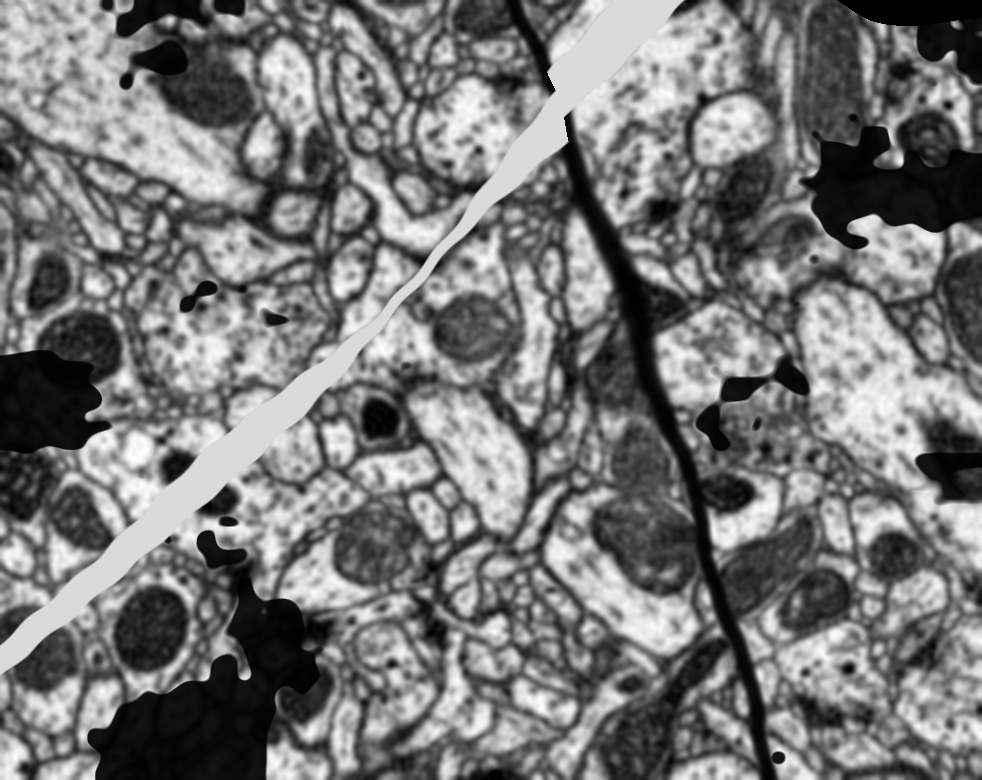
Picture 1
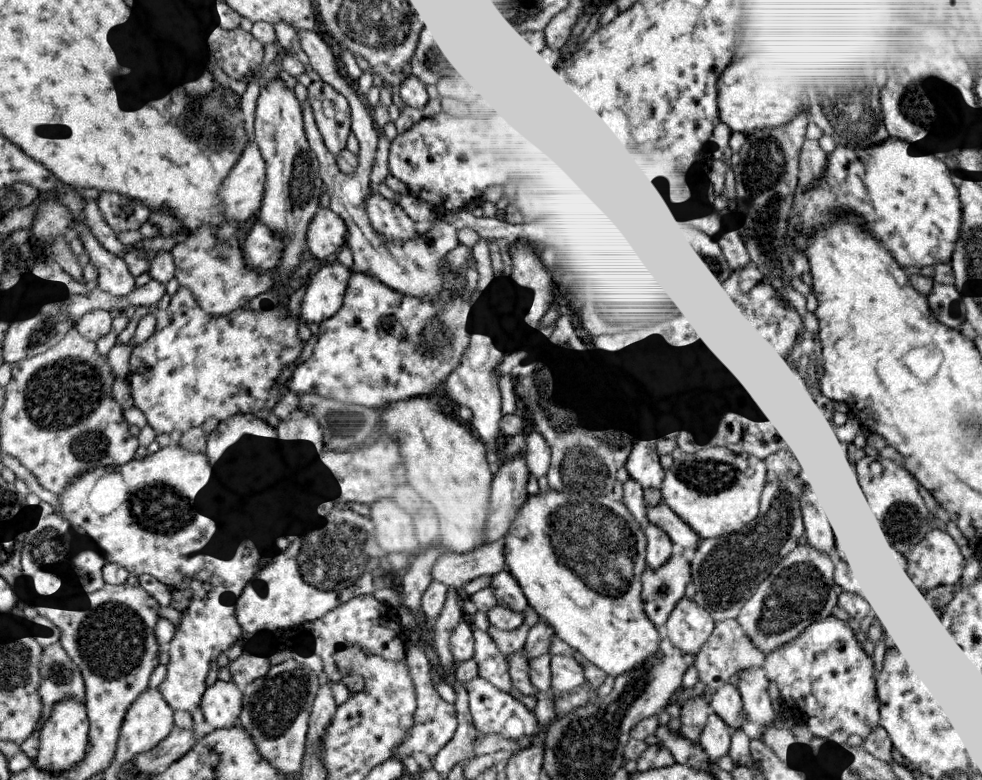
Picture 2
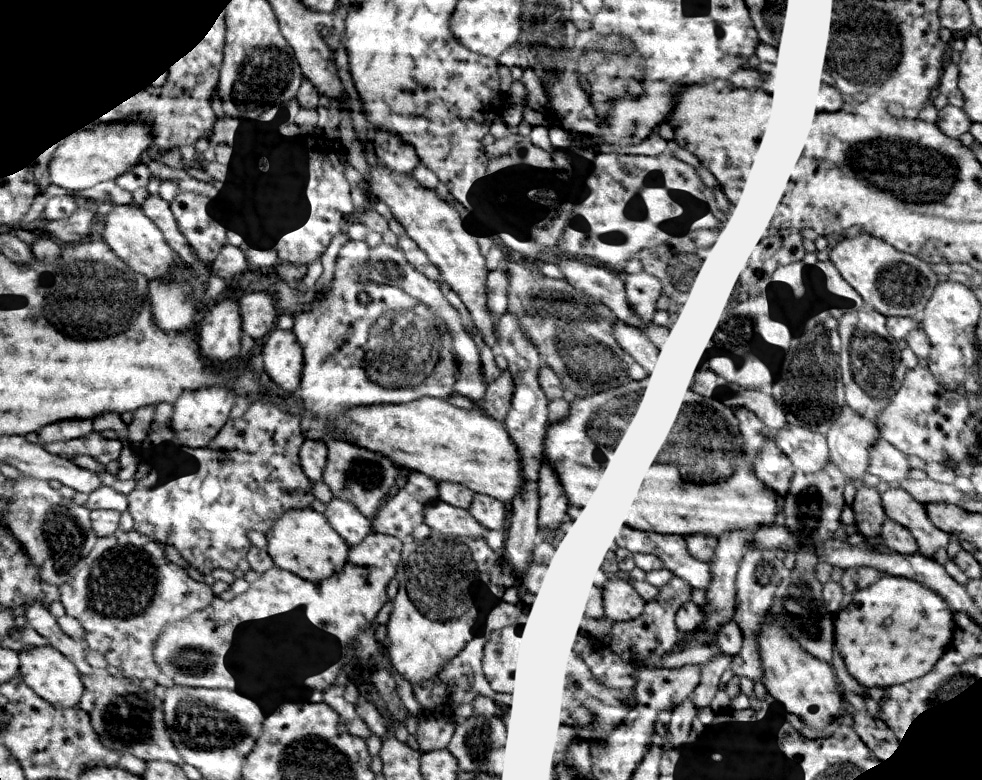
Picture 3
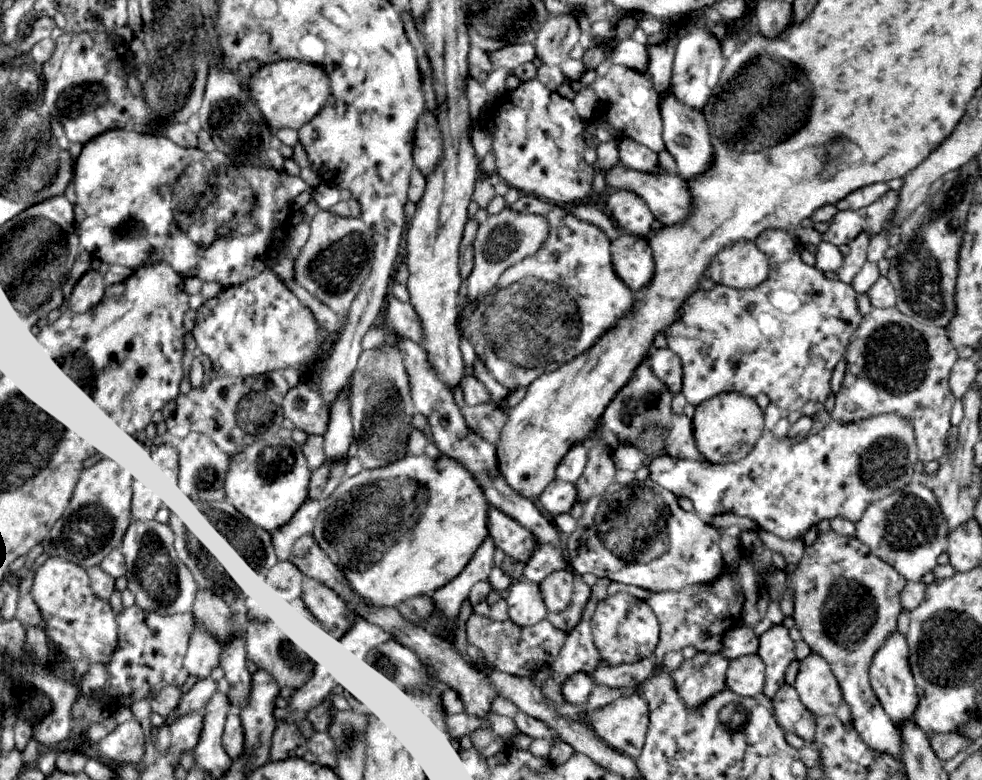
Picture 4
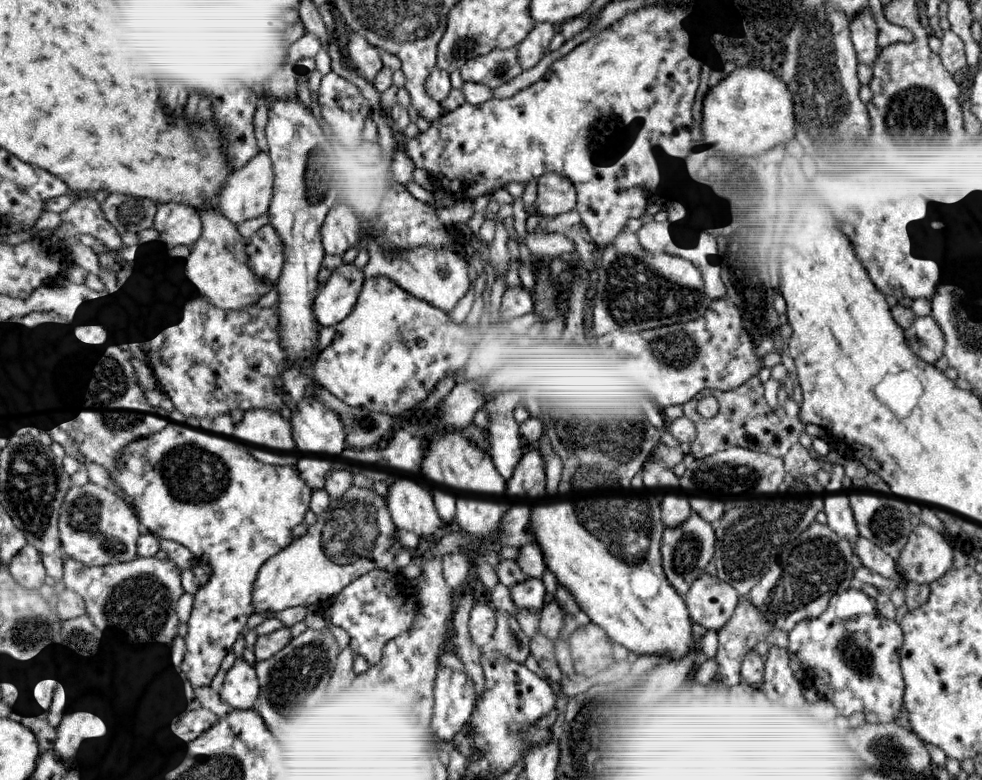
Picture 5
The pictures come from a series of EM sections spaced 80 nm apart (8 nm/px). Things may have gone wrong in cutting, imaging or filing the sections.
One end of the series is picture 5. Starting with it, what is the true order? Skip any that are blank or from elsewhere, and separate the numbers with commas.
5, 2, 1, 3, 4

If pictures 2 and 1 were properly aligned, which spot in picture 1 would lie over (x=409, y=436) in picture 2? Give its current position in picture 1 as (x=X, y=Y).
(x=449, y=433)

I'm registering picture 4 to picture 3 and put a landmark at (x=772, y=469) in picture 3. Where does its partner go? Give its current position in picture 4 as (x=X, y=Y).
(x=317, y=591)

